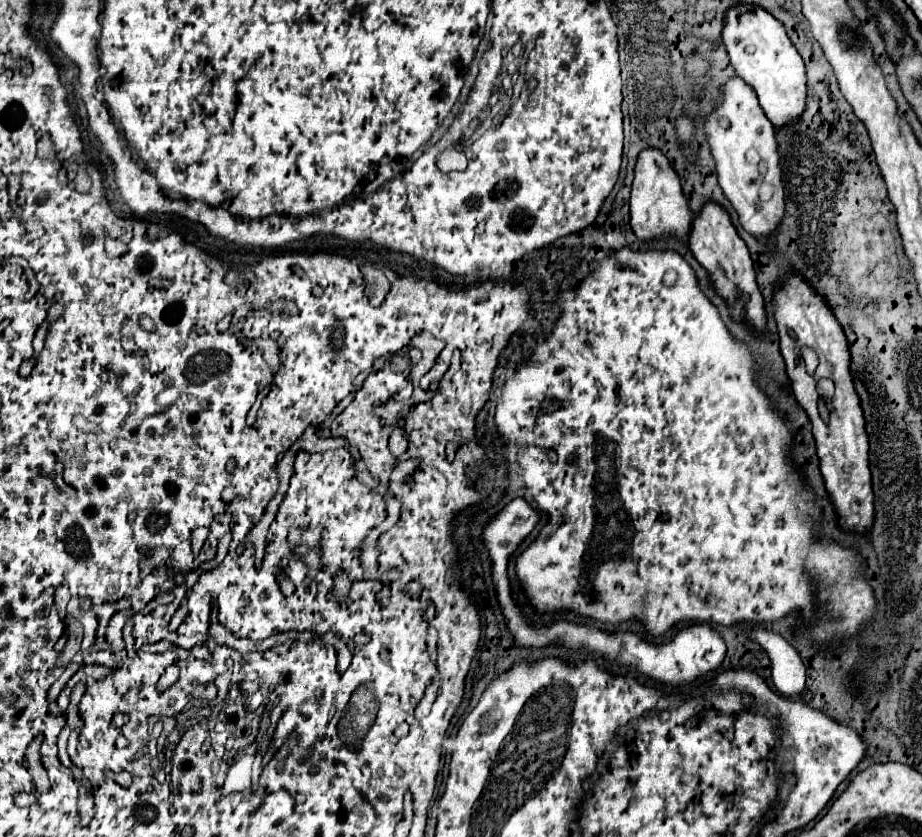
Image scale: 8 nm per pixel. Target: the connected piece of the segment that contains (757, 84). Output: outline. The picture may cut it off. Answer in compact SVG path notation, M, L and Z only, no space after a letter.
M736 6L736 8L730 8L726 16L722 38L736 74L756 92L758 104L764 110L766 118L772 122L772 126L778 130L784 126L792 126L796 120L800 120L806 108L806 68L804 68L804 60L800 58L796 48L790 44L790 38L786 36L784 26L762 8L756 8L756 12L748 12L748 8L744 6Z

